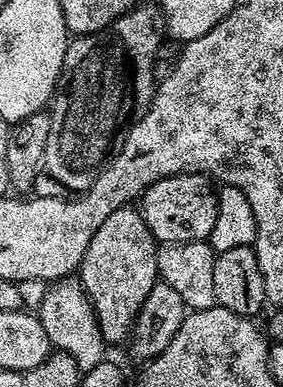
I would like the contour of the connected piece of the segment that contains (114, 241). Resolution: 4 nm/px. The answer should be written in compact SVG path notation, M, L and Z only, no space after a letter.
M133 205L115 209L115 213L111 213L111 217L107 217L107 221L103 221L103 225L99 225L99 229L95 229L95 237L91 237L91 245L87 245L87 253L79 268L79 278L86 295L89 296L90 303L93 305L93 312L97 314L97 324L106 344L119 343L123 336L125 338L128 336L129 330L132 328L132 321L140 311L147 293L159 282L157 273L158 246L151 229L145 223L145 216Z

